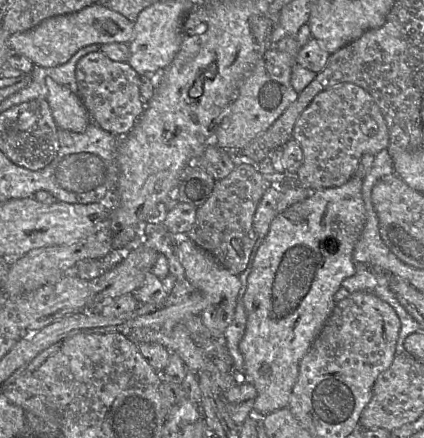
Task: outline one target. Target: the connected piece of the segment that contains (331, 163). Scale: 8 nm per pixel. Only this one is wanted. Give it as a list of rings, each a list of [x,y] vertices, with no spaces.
[[[340,83],[320,92],[297,119],[292,139],[301,147],[302,164],[296,174],[309,192],[340,187],[358,169],[362,155],[375,156],[389,145],[385,119],[373,97],[353,83]]]

